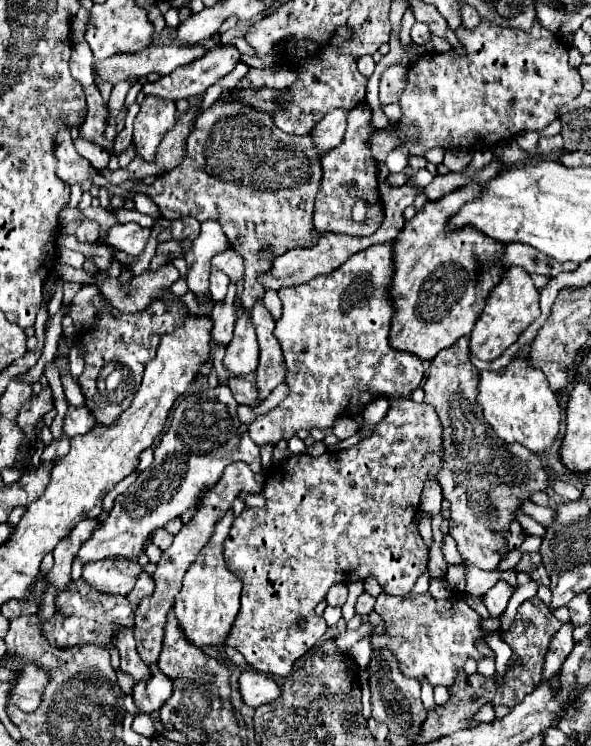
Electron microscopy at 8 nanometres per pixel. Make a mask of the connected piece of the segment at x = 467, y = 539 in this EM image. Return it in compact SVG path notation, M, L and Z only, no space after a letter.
M457 339L453 347L439 351L431 361L429 377L425 381L425 403L431 403L443 423L443 443L445 443L445 467L439 473L439 485L443 489L443 497L451 501L451 519L449 535L455 539L461 557L477 565L483 571L497 571L501 559L507 555L507 527L515 521L515 513L521 509L525 501L531 499L537 491L549 489L549 475L545 473L539 457L527 451L523 445L513 443L507 445L501 441L485 423L481 407L477 405L477 383L479 383L479 369L471 363L469 357L469 339Z

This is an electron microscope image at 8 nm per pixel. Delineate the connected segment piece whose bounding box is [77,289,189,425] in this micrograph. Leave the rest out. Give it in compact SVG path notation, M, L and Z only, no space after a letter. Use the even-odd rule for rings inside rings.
M163 289L161 297L153 299L149 307L137 313L113 315L107 307L97 311L95 327L77 335L77 341L85 351L85 371L79 377L79 385L97 423L113 423L123 409L131 405L135 391L141 385L143 367L155 357L161 337L175 331L175 327L181 327L187 317L189 311L185 303L171 289Z

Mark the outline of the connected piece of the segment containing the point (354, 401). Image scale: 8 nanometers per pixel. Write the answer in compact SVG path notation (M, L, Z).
M393 241L377 243L367 251L359 251L359 255L351 255L351 259L347 259L347 263L337 267L331 275L319 275L319 279L311 279L311 283L279 291L283 315L277 319L273 333L283 349L287 365L285 381L289 383L291 393L273 411L259 415L249 425L249 435L257 445L275 445L279 439L291 439L299 429L309 431L311 427L331 427L337 415L361 413L379 397L407 397L423 381L423 361L417 355L393 349L389 341L391 319L395 315L395 307L391 307L391 295L387 295L387 287L391 287L391 275L395 273L395 263L391 263L393 245Z

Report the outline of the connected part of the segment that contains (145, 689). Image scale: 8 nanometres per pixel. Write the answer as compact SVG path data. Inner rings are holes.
M151 665L149 671L151 671L151 679L147 683L135 683L133 697L141 713L153 715L171 697L171 679L167 679L163 671L157 669L157 665Z

